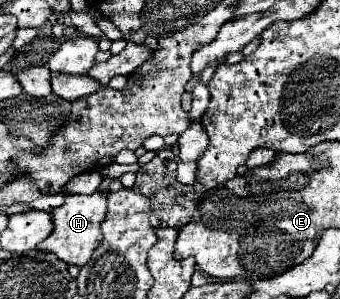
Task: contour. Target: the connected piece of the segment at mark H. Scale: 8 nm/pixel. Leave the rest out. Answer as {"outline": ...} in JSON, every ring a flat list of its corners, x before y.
{"outline":[[95,191,93,195,67,195,65,203,51,211,55,229,53,233,39,245,39,249,55,253,61,261,67,265,79,265,83,267,89,259,91,253,99,247,103,233,101,233,101,223,107,213,107,193]]}

